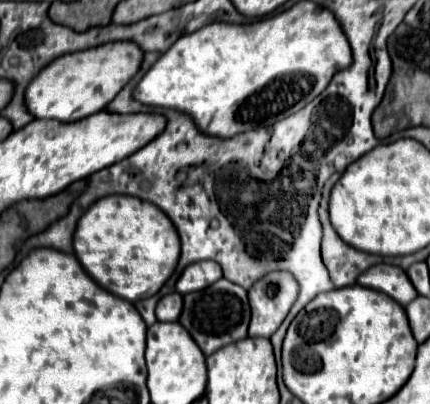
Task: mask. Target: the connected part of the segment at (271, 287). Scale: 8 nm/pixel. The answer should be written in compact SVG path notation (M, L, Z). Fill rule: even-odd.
M271 271L249 289L249 337L271 337L297 301L299 283L289 271Z

